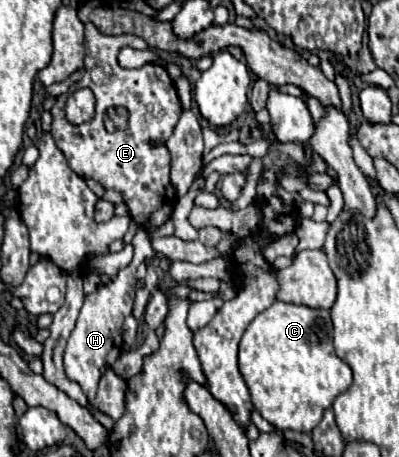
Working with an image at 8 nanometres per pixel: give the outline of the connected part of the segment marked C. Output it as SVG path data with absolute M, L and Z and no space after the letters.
M281 300L259 312L247 326L239 342L239 372L259 414L277 430L297 432L311 432L323 410L353 382L349 364L335 354L329 310L313 310Z

